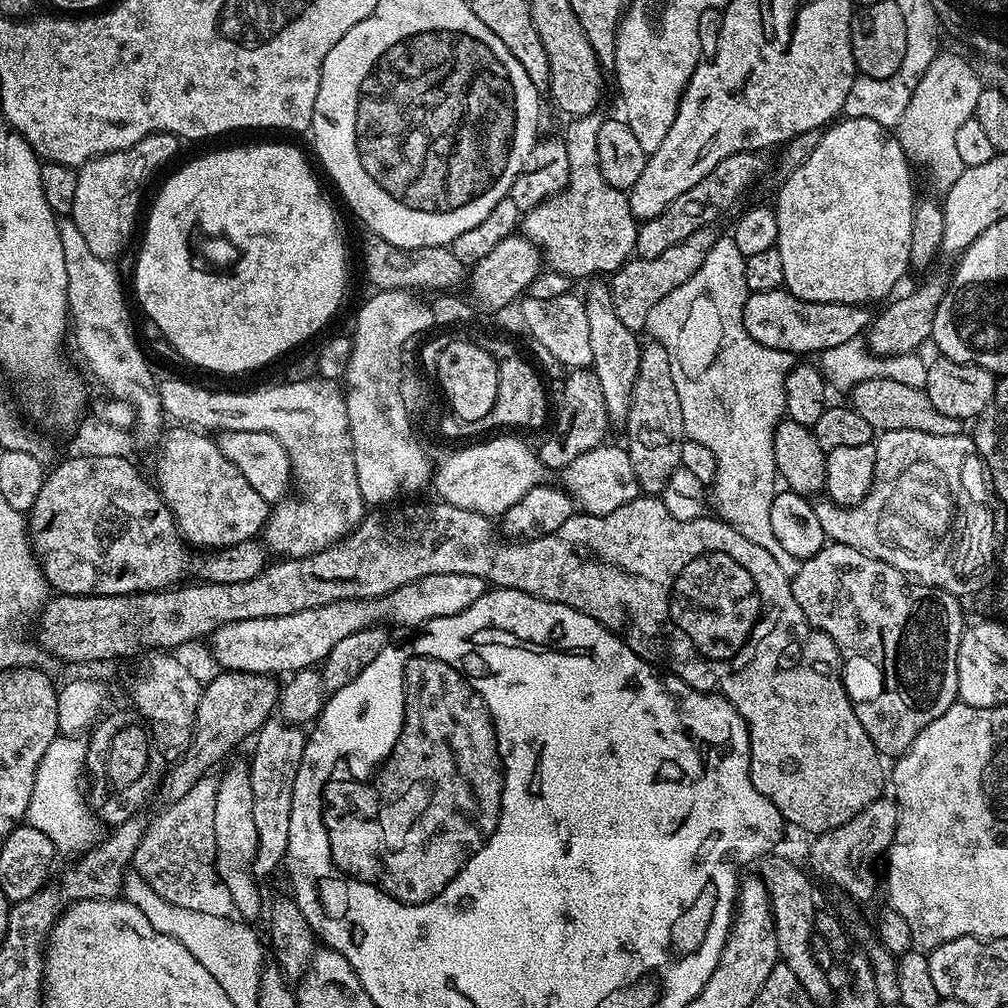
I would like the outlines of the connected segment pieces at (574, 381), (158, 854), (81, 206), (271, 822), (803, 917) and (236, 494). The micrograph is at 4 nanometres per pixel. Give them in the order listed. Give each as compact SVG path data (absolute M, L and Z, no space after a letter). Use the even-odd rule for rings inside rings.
M591 367L574 368L567 373L564 385L560 388L560 405L555 405L554 419L551 421L552 433L538 447L540 461L545 469L563 470L578 458L578 454L586 454L605 443L610 427L606 414L606 401L602 395L602 385L598 383L598 374ZM556 416L556 421L555 420Z
M199 780L190 794L171 801L156 821L144 829L144 837L134 854L131 867L166 902L198 910L198 914L218 914L231 917L234 909L230 890L222 882L216 869L216 843L214 842L214 802L217 781Z
M155 132L142 138L142 142L134 142L134 146L126 150L108 152L80 165L76 173L78 187L70 219L78 226L91 253L102 260L115 261L115 256L127 246L132 236L136 211L140 208L140 191L163 164L170 163L179 154L180 147L182 141L179 136Z
M269 718L254 737L252 760L247 761L250 790L254 792L254 826L258 829L258 850L252 863L257 877L268 876L285 863L290 842L290 810L294 794L294 778L302 762L306 732L283 718Z
M769 855L759 863L758 874L771 900L771 912L775 922L775 937L778 938L781 963L790 967L812 1001L818 1006L831 1005L835 1001L835 987L829 978L831 975L817 964L814 956L814 922L818 906L816 906L812 884L796 865L776 855Z
M172 426L169 432L168 430L169 428L163 433L158 444L160 457L156 460L154 484L166 506L172 511L172 517L185 541L197 549L211 550L234 546L238 542L259 537L270 511L270 505L262 498L262 494L258 494L258 490L254 490L254 486L250 486L250 482L242 478L238 466L234 466L234 462L230 462L230 458L222 454L211 435L191 426Z

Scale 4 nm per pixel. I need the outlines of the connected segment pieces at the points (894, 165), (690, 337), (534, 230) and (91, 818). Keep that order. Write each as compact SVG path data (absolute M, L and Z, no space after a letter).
M847 117L833 123L821 135L814 152L801 165L787 173L788 181L780 188L776 196L774 211L778 218L778 238L776 249L782 254L782 274L784 288L798 298L810 302L838 302L839 304L859 304L872 306L875 300L887 301L893 295L896 283L910 272L912 259L910 258L910 226L912 225L912 209L916 206L917 197L912 196L912 172L910 161L904 155L899 140L889 129L872 122L869 118Z
M721 235L706 254L705 261L696 273L676 290L671 290L653 309L647 320L651 339L666 346L670 354L670 374L674 374L674 390L678 390L678 402L682 402L682 422L687 439L710 446L716 463L716 478L710 485L710 500L716 504L715 515L729 524L742 538L750 538L754 546L762 546L782 570L792 577L798 574L801 561L794 558L774 538L770 526L770 506L778 491L778 477L774 462L774 430L785 419L784 383L786 374L794 363L793 353L774 350L754 342L744 329L744 307L750 293L746 286L746 258L733 242L731 235Z
M599 111L589 116L578 116L567 121L568 129L562 132L566 146L566 154L570 154L570 178L564 189L557 196L542 201L538 206L527 209L522 216L522 234L540 249L543 263L548 264L560 276L573 276L580 280L583 276L600 278L605 274L616 272L627 263L636 251L636 229L638 221L630 210L628 192L622 188L610 186L606 178L602 178L602 170L598 166L598 130L602 119Z
M76 734L57 735L56 740L50 742L46 754L42 754L36 768L34 794L30 794L26 822L34 830L42 830L42 834L46 834L46 838L50 838L61 853L87 852L97 843L102 832L97 813L90 807L85 793L80 793L80 776L85 775L87 744L87 739Z

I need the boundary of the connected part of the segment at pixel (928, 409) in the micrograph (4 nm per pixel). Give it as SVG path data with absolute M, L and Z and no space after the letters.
M870 378L866 382L858 382L850 390L850 406L877 433L890 430L922 430L922 434L942 434L943 436L959 436L962 432L961 421L946 418L946 414L938 414L934 402L925 394L923 388L906 386L906 382L894 382L890 378Z

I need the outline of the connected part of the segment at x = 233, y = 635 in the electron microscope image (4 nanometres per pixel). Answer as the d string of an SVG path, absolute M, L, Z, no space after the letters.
M426 574L414 582L406 582L406 586L398 586L385 596L370 598L369 600L343 600L330 602L321 608L298 610L298 614L282 614L274 618L243 619L242 622L230 622L212 633L209 642L212 652L221 669L225 671L240 671L250 673L291 674L300 672L303 668L316 668L323 665L324 659L334 650L334 645L342 642L349 634L356 634L358 630L375 628L377 626L393 626L401 624L404 628L415 629L434 618L446 618L450 614L460 614L466 606L472 606L482 598L484 592L489 591L487 580L478 578L478 574Z

